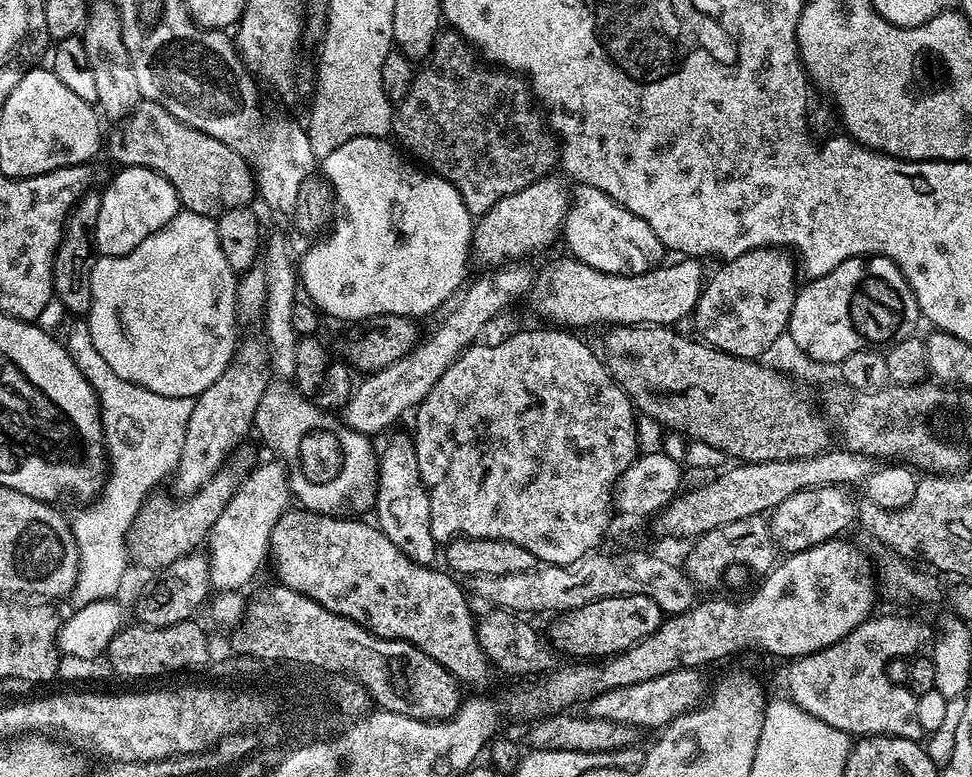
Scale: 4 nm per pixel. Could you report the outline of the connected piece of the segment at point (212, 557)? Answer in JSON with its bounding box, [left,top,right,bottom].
[208,460,291,591]

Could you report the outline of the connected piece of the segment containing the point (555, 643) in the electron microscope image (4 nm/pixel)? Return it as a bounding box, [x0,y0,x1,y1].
[546,596,661,658]

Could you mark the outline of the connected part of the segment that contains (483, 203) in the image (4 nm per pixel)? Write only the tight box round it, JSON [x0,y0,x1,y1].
[391,30,558,218]

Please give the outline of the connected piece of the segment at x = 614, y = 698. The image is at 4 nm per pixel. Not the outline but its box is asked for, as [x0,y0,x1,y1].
[587,668,706,730]

